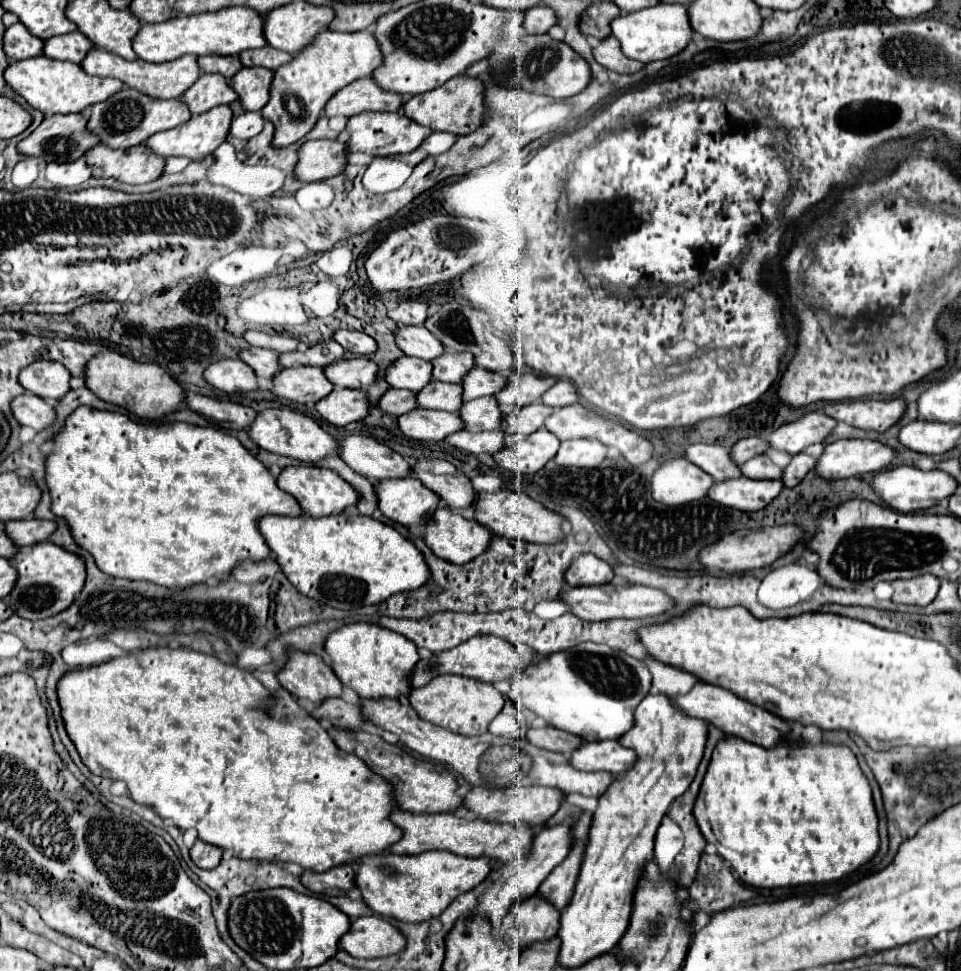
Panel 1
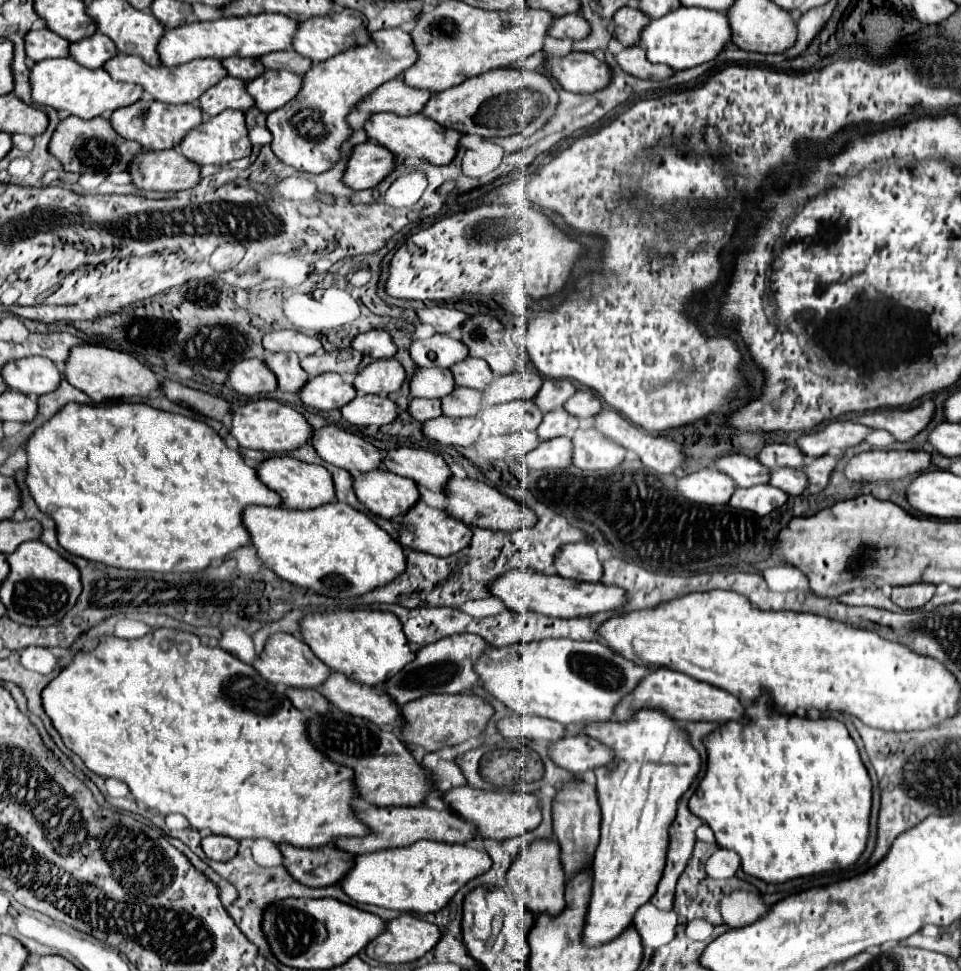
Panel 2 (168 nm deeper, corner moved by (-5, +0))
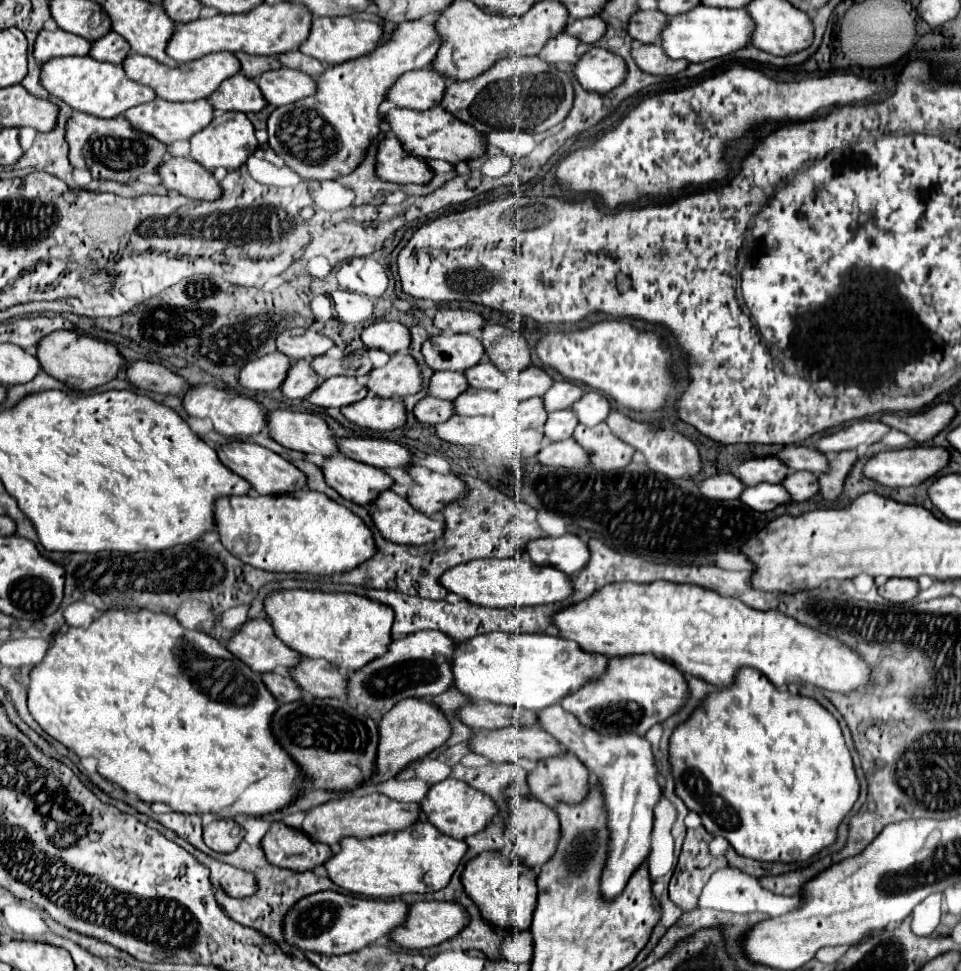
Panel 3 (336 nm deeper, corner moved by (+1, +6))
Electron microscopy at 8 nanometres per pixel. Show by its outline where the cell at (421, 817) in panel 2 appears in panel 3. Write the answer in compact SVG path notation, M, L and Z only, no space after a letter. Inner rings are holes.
M372 792L366 794L362 798L358 796L350 796L346 794L340 800L330 800L326 804L320 804L318 808L312 808L302 824L302 830L316 842L324 842L328 844L334 852L338 852L340 848L340 840L352 836L352 838L374 838L380 834L388 834L388 832L400 832L410 828L412 824L422 820L422 806L414 804L414 802L398 802L398 800L390 800L384 794Z

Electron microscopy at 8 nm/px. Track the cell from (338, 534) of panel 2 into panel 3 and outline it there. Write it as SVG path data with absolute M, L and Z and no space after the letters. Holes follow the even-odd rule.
M314 490L282 496L226 496L214 508L220 540L236 558L268 572L298 572L332 576L358 568L378 548L372 530L346 506Z

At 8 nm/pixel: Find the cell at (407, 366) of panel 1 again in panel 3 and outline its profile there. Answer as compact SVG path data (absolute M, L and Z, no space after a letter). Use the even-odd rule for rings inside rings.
M436 370L432 374L432 378L428 380L426 392L428 392L428 396L436 396L436 398L442 398L442 400L454 400L466 388L468 388L468 382L464 380L462 372Z

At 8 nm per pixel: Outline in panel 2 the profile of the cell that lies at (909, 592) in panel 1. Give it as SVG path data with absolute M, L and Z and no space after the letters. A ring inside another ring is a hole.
M910 584L910 586L896 586L892 588L892 602L900 608L920 608L934 596L934 584Z

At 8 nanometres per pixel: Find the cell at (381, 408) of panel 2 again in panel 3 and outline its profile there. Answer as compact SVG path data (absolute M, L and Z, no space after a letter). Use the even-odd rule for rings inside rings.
M366 396L364 400L340 408L340 412L350 422L372 430L394 430L406 422L406 410L400 398Z

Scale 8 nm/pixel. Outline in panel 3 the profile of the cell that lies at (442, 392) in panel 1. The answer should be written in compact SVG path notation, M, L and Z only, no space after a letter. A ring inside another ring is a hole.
M468 388L458 398L452 400L452 406L454 406L454 412L462 414L462 416L488 414L492 410L492 400L494 400L492 392L478 390L478 388Z

